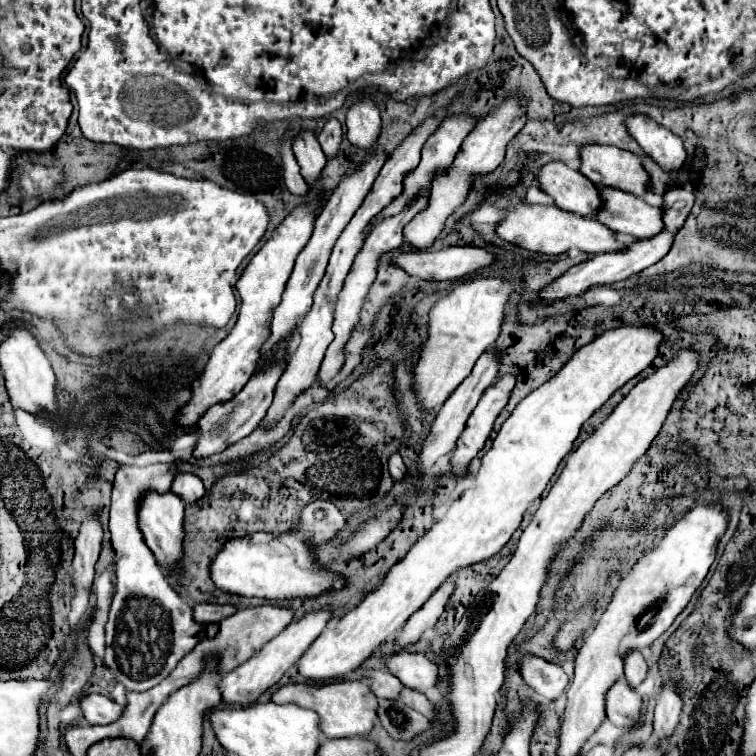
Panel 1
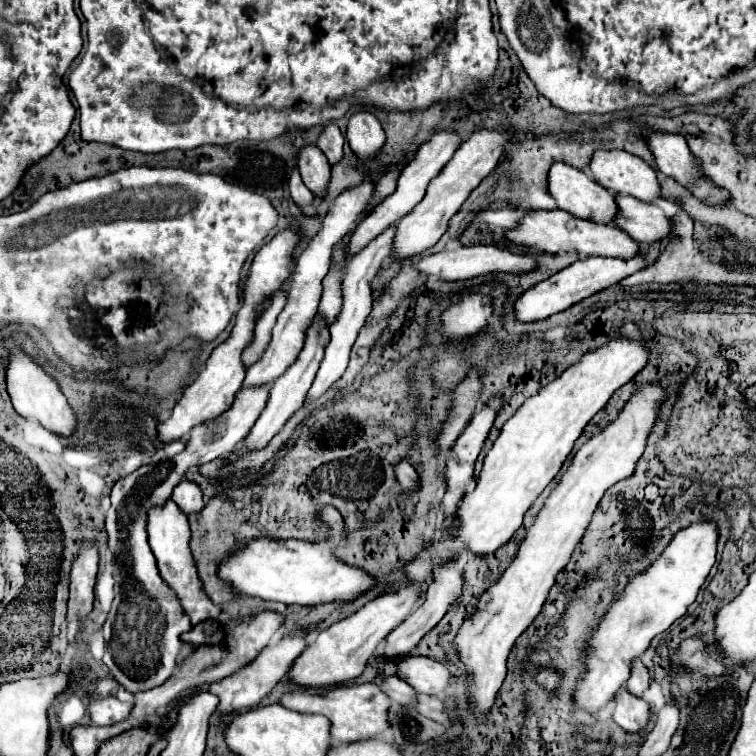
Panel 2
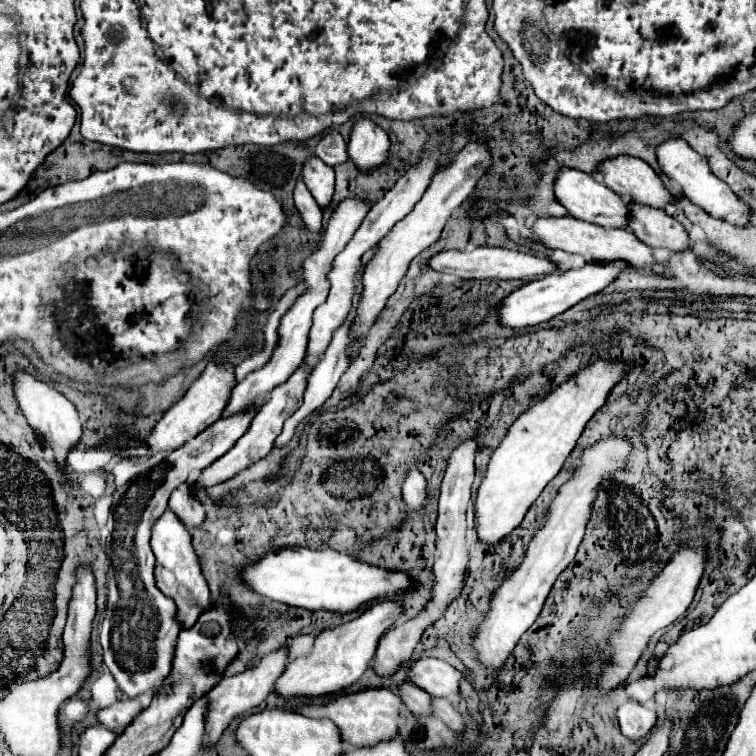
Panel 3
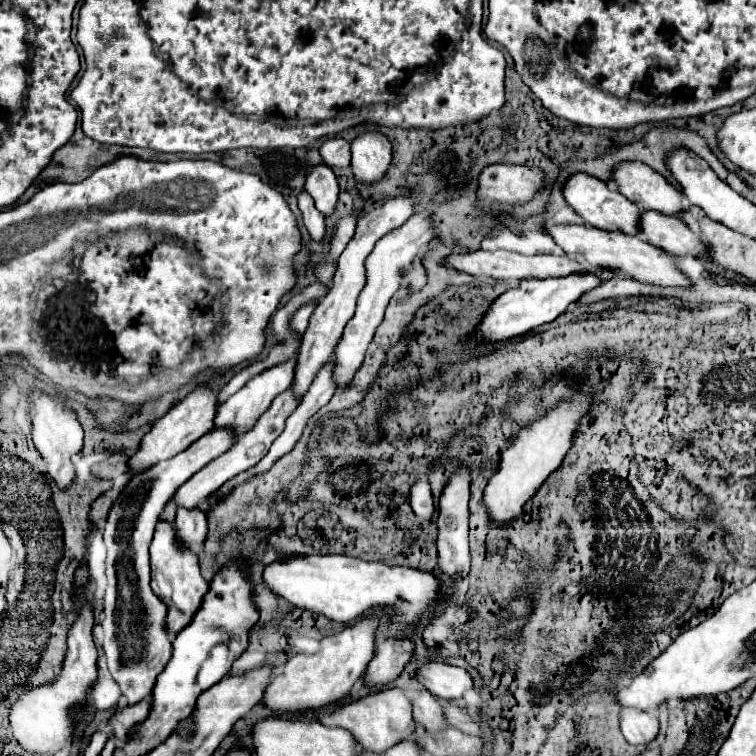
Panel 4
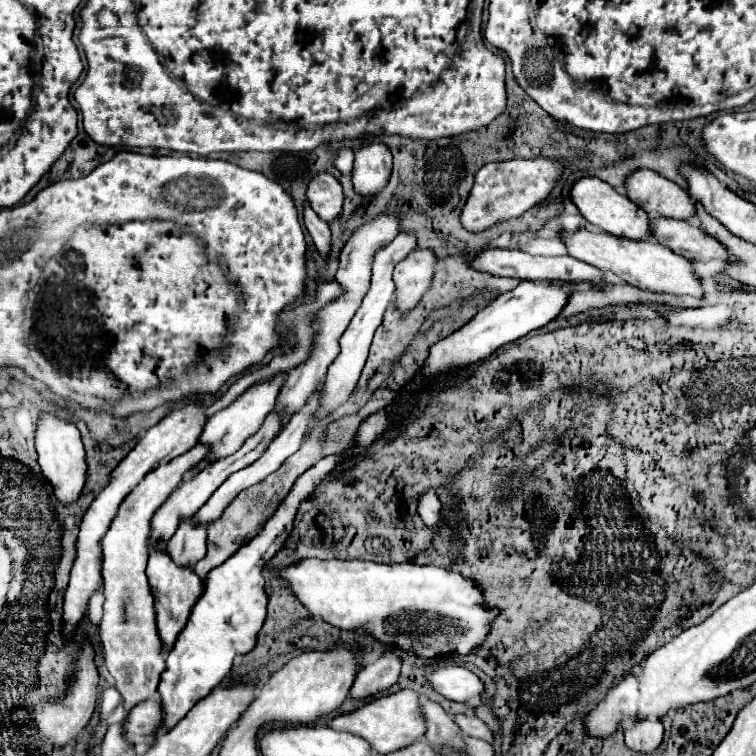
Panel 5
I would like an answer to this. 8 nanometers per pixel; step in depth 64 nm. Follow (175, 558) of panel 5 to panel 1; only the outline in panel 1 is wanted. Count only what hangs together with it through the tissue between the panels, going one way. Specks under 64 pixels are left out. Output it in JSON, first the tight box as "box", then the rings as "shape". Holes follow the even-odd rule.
{"box":[172,472,206,504],"shape":[[[184,472],[176,476],[176,480],[172,484],[172,492],[184,504],[194,504],[194,502],[198,502],[206,494],[206,490],[202,486],[202,480],[196,478],[194,474],[184,474]]]}

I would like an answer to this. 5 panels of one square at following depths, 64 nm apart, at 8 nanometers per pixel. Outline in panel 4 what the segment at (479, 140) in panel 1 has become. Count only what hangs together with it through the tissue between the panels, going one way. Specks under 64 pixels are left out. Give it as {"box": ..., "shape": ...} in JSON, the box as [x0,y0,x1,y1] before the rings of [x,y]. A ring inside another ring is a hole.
{"box":[332,210,434,392],"shape":[[[424,210],[424,212],[414,214],[412,218],[408,218],[406,224],[402,224],[396,232],[392,232],[392,234],[384,236],[382,240],[378,240],[376,248],[368,256],[368,260],[366,260],[368,282],[364,286],[364,292],[360,294],[356,314],[346,324],[344,334],[342,334],[342,338],[336,346],[336,364],[334,364],[334,370],[332,370],[332,380],[336,384],[336,392],[340,392],[340,390],[344,390],[352,384],[354,374],[358,372],[358,368],[364,362],[366,348],[372,342],[374,332],[376,332],[376,328],[380,326],[380,322],[384,318],[384,310],[386,310],[390,298],[394,296],[394,292],[400,288],[400,272],[404,268],[408,268],[408,264],[412,264],[414,256],[430,244],[432,236],[434,236],[434,230],[432,230],[432,222],[430,222],[430,212]]]}

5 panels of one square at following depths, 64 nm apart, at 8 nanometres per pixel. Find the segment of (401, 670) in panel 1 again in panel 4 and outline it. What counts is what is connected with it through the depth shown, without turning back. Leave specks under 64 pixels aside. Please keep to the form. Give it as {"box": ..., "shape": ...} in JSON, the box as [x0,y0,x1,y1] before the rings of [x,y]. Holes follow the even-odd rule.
{"box":[418,662,474,700],"shape":[[[440,662],[424,664],[418,672],[418,682],[434,696],[446,700],[462,698],[462,694],[474,684],[472,676],[464,668]]]}

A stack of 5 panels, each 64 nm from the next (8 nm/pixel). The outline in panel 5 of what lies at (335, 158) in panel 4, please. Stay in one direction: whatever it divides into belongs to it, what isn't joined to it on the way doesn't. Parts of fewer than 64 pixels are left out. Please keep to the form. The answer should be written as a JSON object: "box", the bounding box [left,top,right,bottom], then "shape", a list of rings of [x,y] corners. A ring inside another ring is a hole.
{"box":[334,148,354,176],"shape":[[[348,148],[338,150],[334,166],[336,166],[344,176],[350,176],[350,174],[352,174],[352,164],[354,164],[354,154],[352,154],[352,150],[348,150]]]}

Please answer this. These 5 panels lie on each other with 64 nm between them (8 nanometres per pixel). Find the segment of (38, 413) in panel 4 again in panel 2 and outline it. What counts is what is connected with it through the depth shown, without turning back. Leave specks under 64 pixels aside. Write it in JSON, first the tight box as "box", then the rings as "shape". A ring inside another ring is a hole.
{"box":[6,348,78,438],"shape":[[[14,348],[12,356],[10,356],[10,364],[8,364],[8,372],[6,374],[8,374],[8,394],[12,398],[14,410],[20,416],[28,416],[28,418],[38,420],[46,430],[50,430],[50,432],[54,432],[54,434],[58,434],[62,438],[68,438],[68,436],[74,434],[76,424],[78,424],[76,414],[70,408],[66,396],[60,392],[56,380],[52,376],[48,376],[42,366],[38,366],[20,348]]]}

